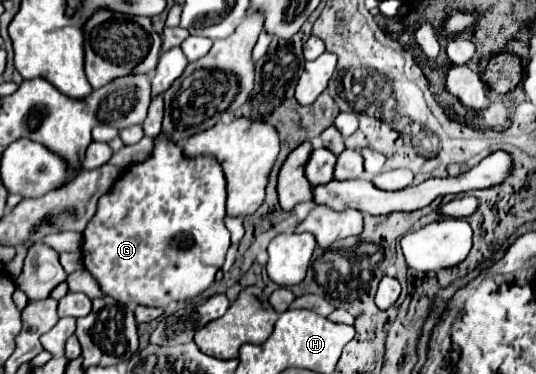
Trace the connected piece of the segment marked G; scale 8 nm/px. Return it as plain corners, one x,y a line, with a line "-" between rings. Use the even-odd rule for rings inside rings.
157,135
155,147
153,147
149,159
145,159
143,163
133,163
133,165
125,167
123,175
115,183
115,187
111,187
111,191
107,191
105,195
101,195
101,199
97,203
97,213
91,217
91,221
87,223
87,227
83,231
83,243
81,243
83,265
93,275
93,279
99,283
101,291
109,297
115,297
119,303
137,303
137,305
145,305
145,307
167,307
171,301
193,299
193,297
201,295
213,283
213,273
217,269
221,269
221,265
225,263
225,255
229,249
229,231
223,221
225,219
225,197
227,197
225,175
223,175
219,161
213,155
187,157
181,145
167,143
167,139
163,139
163,135

